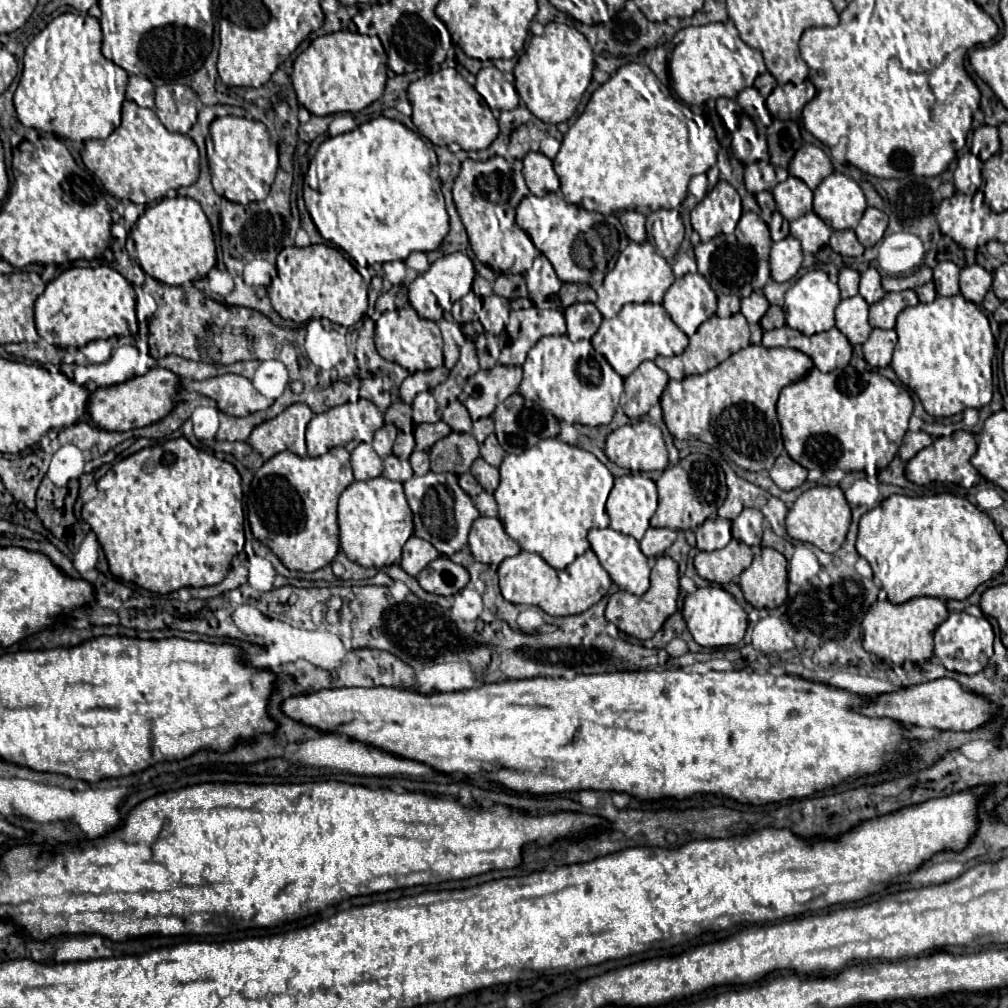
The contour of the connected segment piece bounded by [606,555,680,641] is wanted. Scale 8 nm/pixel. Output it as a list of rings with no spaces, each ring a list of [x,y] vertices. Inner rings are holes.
[[[662,555],[656,559],[654,567],[652,567],[652,577],[650,577],[650,589],[642,595],[636,597],[632,593],[626,591],[618,591],[614,595],[610,595],[608,599],[608,607],[606,607],[606,619],[612,621],[620,631],[624,631],[626,635],[632,635],[636,639],[650,639],[662,625],[664,621],[676,611],[676,601],[678,601],[678,593],[680,593],[680,585],[678,585],[678,563],[668,557]]]

